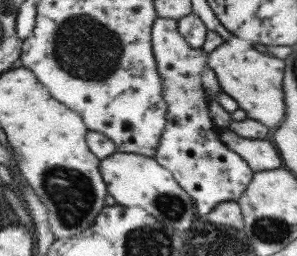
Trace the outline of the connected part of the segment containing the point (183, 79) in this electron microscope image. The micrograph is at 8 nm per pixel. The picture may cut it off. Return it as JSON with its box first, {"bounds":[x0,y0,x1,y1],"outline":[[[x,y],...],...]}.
{"bounds":[152,16,255,216],"outline":[[[158,16],[152,37],[168,104],[167,126],[155,158],[172,171],[178,183],[195,199],[198,215],[207,216],[224,202],[238,202],[251,185],[255,171],[239,152],[228,149],[218,138],[219,127],[210,117],[210,98],[202,85],[202,69],[210,68],[209,53],[192,47],[184,39],[177,19]]]}

